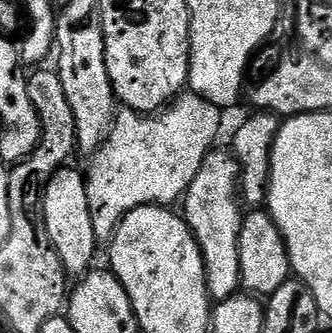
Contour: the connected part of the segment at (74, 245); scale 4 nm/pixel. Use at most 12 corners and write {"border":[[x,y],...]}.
{"border":[[66,166],[41,203],[66,273],[90,271],[99,241],[86,177]]}

